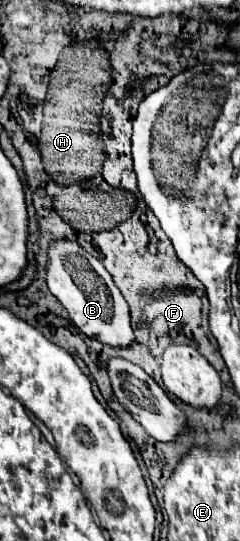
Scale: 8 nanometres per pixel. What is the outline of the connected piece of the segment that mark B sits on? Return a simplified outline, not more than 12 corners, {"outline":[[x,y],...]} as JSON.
{"outline":[[51,243],[47,285],[73,325],[135,343],[127,301],[77,243]]}

